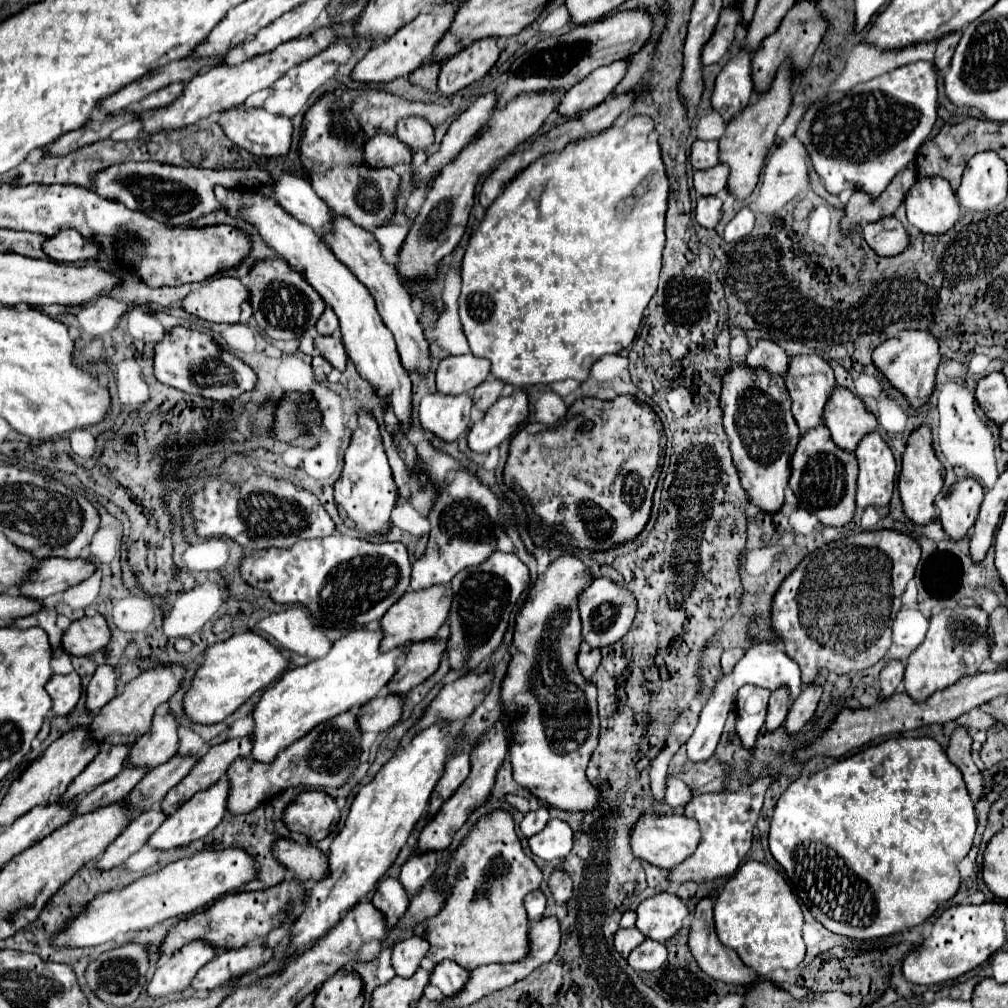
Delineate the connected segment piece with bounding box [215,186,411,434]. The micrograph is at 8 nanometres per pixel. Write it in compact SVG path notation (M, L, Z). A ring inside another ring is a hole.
M215 186L215 196L229 216L251 224L259 232L263 242L271 250L275 250L279 258L289 262L295 272L303 274L303 278L307 278L307 282L319 292L325 304L333 308L339 318L343 344L351 362L355 364L361 378L365 378L375 388L379 400L391 406L395 418L399 418L399 424L407 434L411 428L411 378L401 366L393 334L385 328L381 316L377 314L369 290L353 276L353 272L341 260L333 256L327 244L317 234L313 234L307 224L299 222L297 218L291 218L273 198L249 190L231 192L223 190L223 186Z

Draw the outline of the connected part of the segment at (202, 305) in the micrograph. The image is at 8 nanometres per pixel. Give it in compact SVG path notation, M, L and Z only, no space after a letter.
M215 278L209 284L195 288L183 298L181 308L207 322L239 322L239 304L249 296L247 288L237 278Z

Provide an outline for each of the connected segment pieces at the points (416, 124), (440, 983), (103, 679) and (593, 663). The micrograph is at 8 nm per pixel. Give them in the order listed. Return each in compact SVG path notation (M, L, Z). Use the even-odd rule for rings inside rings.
M401 118L397 122L397 138L409 144L413 150L427 148L433 144L433 126L427 122L427 118Z
M447 960L435 966L431 974L431 984L437 986L449 998L453 994L459 994L459 990L463 990L463 986L467 984L467 978L471 978L469 970L463 970L459 964Z
M99 666L95 676L87 686L87 708L93 712L95 708L103 708L117 694L117 670L113 666Z
M593 648L593 650L589 650L589 652L579 652L579 656L577 656L577 666L579 666L581 674L583 674L587 680L589 680L591 674L597 670L599 662L601 662L601 652L599 652L597 648Z

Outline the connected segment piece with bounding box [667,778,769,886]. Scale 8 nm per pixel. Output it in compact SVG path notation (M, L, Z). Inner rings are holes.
M761 778L749 786L747 792L711 792L693 796L685 806L685 816L697 820L701 828L701 842L691 858L683 860L683 864L669 870L667 882L671 886L679 886L685 880L711 880L717 876L729 876L737 870L739 862L751 848L753 828L759 818L763 806L763 794L769 786L769 778Z

